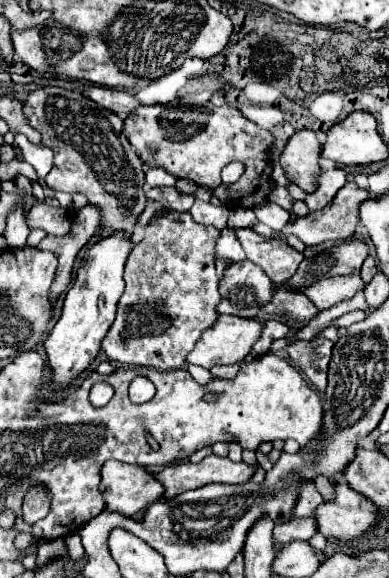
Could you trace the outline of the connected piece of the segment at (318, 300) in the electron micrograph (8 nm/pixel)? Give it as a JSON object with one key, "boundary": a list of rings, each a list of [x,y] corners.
{"boundary":[[[360,274],[352,276],[336,276],[336,278],[326,278],[316,282],[314,286],[306,288],[304,294],[320,308],[326,310],[338,302],[350,300],[358,290],[362,290],[366,284],[362,282]]]}

